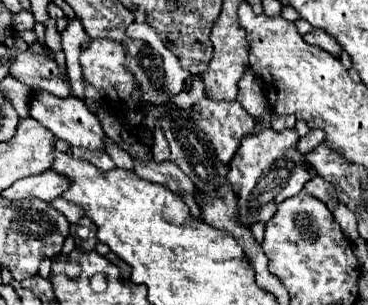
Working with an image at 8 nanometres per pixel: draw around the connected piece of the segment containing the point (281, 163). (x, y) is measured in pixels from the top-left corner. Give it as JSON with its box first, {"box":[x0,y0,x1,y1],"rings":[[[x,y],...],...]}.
{"box":[229,129,313,225],"rings":[[[263,129],[255,135],[249,135],[241,141],[241,147],[237,149],[235,157],[229,163],[229,181],[233,189],[239,193],[239,205],[241,205],[241,221],[245,225],[263,221],[267,223],[281,201],[285,201],[289,195],[297,195],[303,185],[313,177],[311,169],[305,161],[305,157],[297,151],[299,135],[295,129],[287,131],[273,131]]]}

